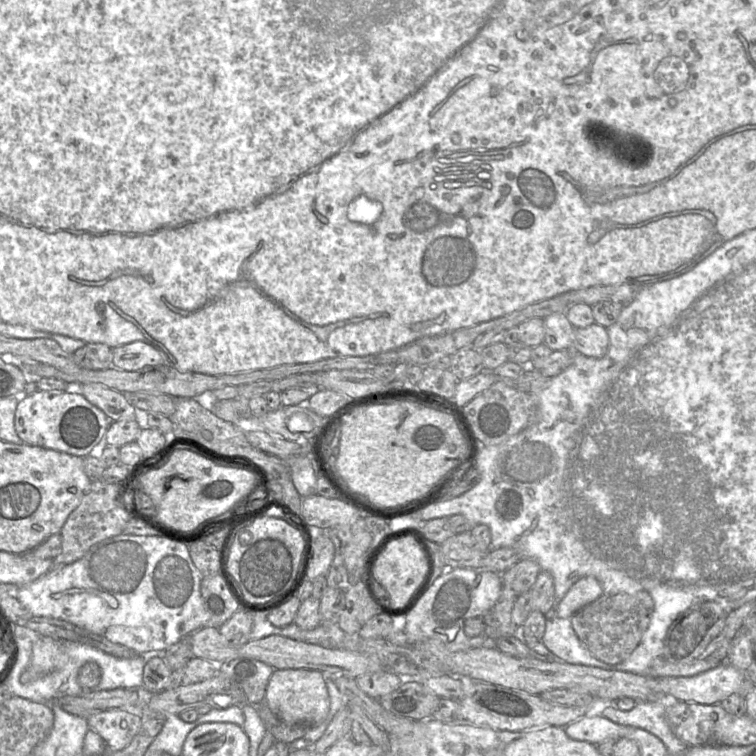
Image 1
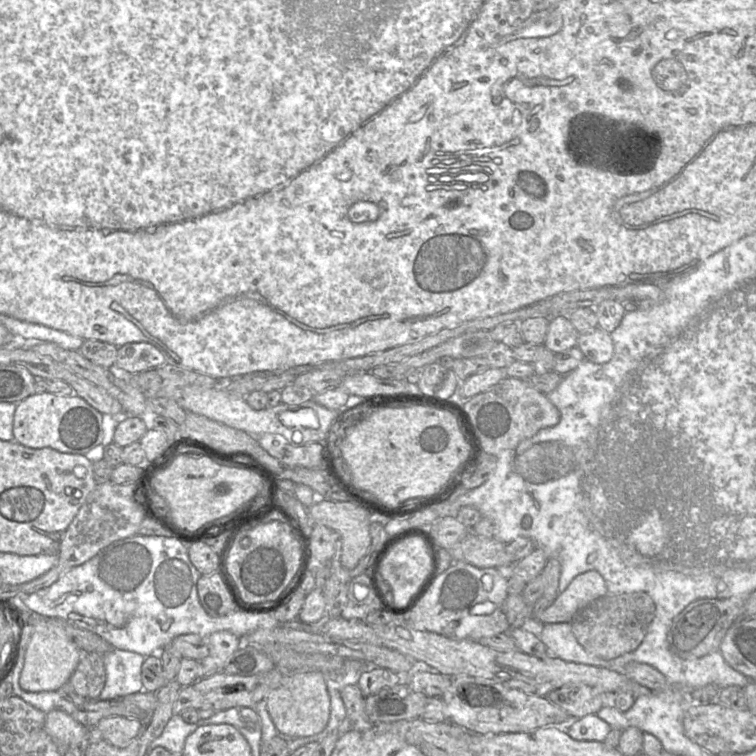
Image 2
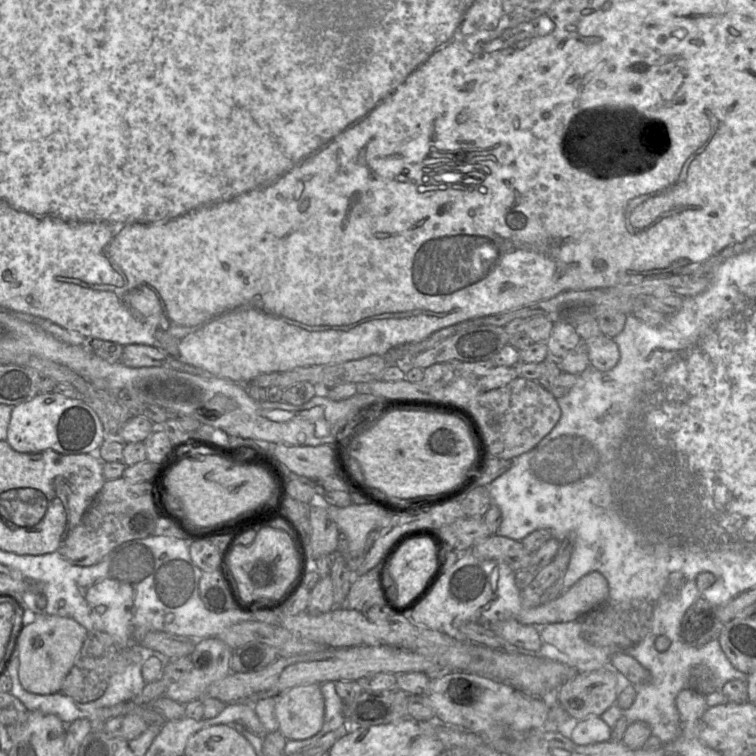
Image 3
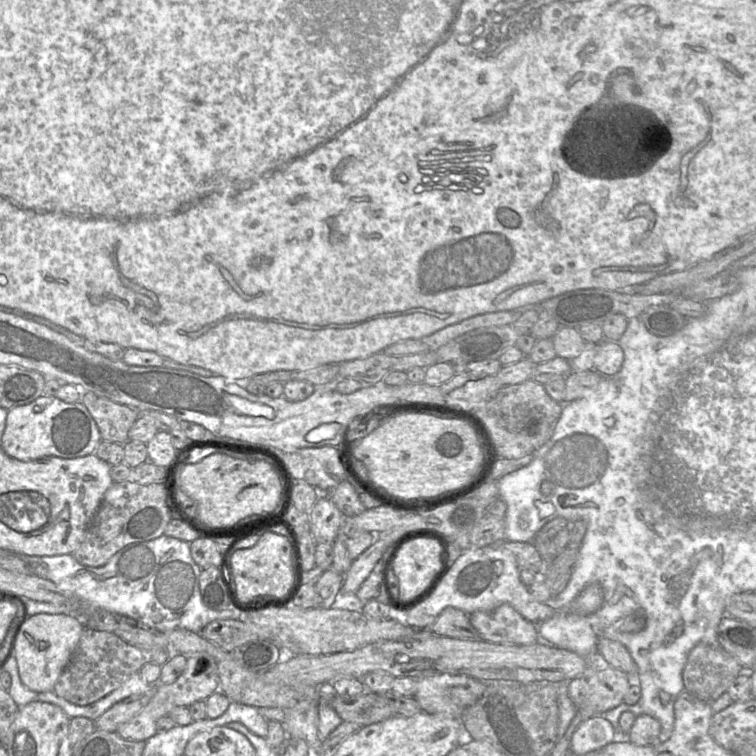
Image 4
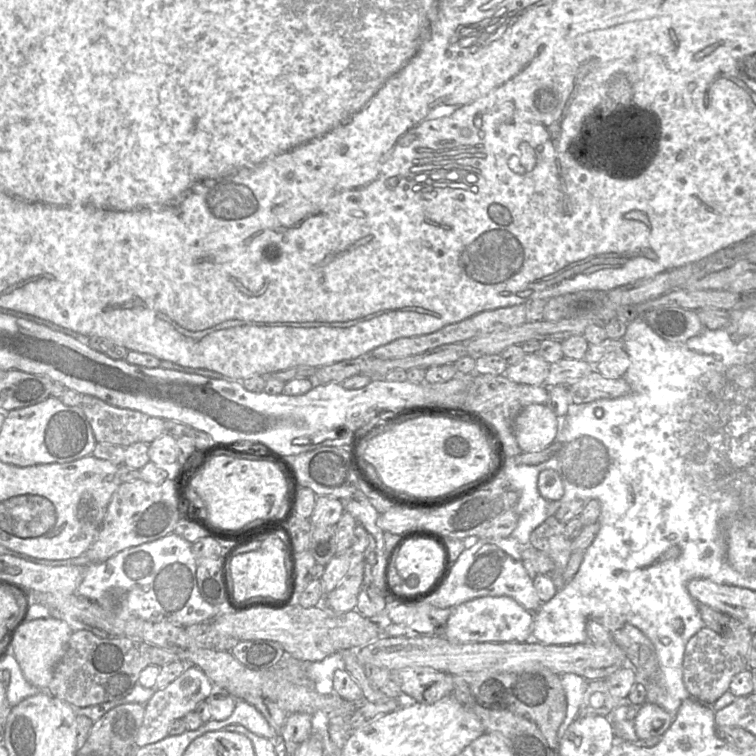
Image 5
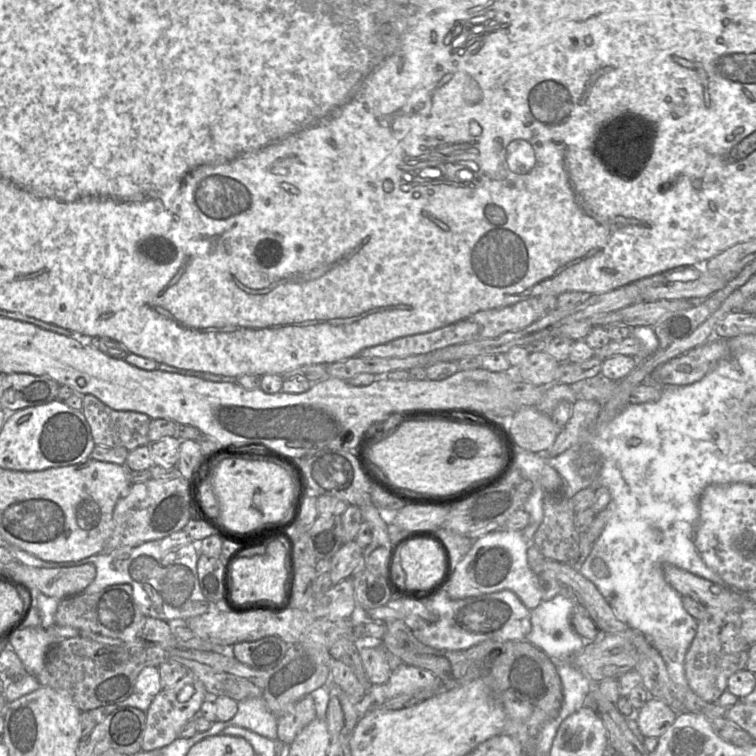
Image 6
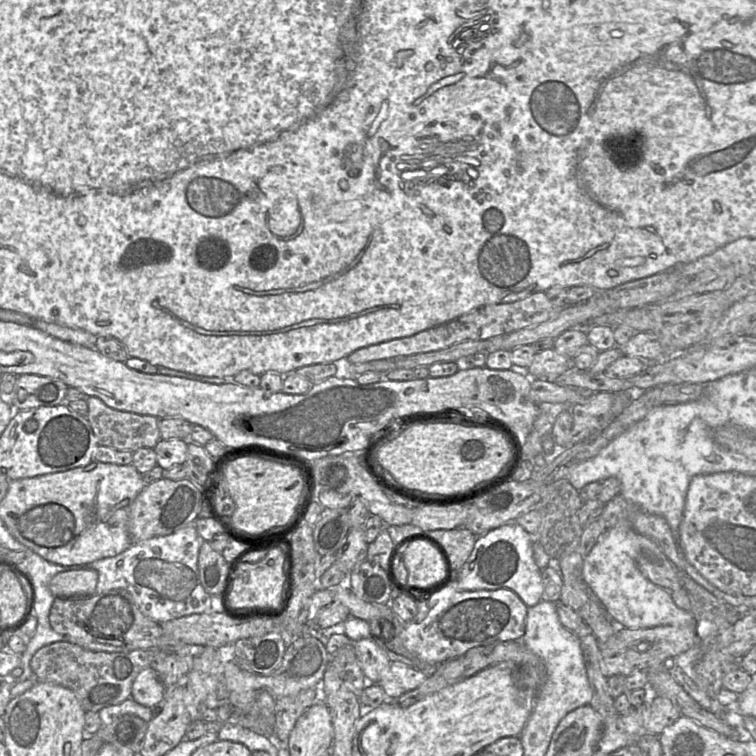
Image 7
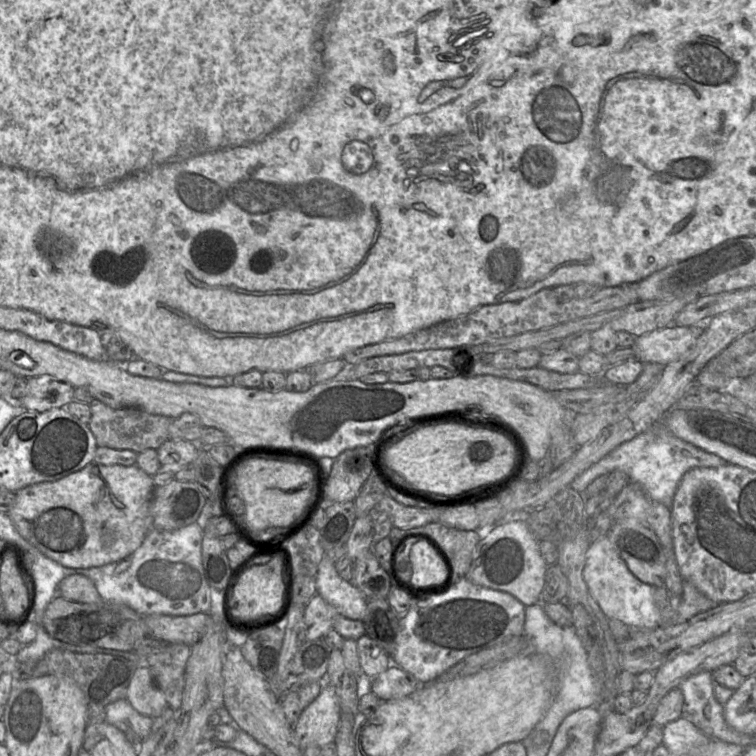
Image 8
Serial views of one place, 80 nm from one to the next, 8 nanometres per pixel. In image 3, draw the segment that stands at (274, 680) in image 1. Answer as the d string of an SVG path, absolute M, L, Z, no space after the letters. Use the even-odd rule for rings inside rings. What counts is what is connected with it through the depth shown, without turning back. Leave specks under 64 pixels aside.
M321 684L291 688L276 697L275 714L279 731L287 740L306 740L324 724L325 701Z

